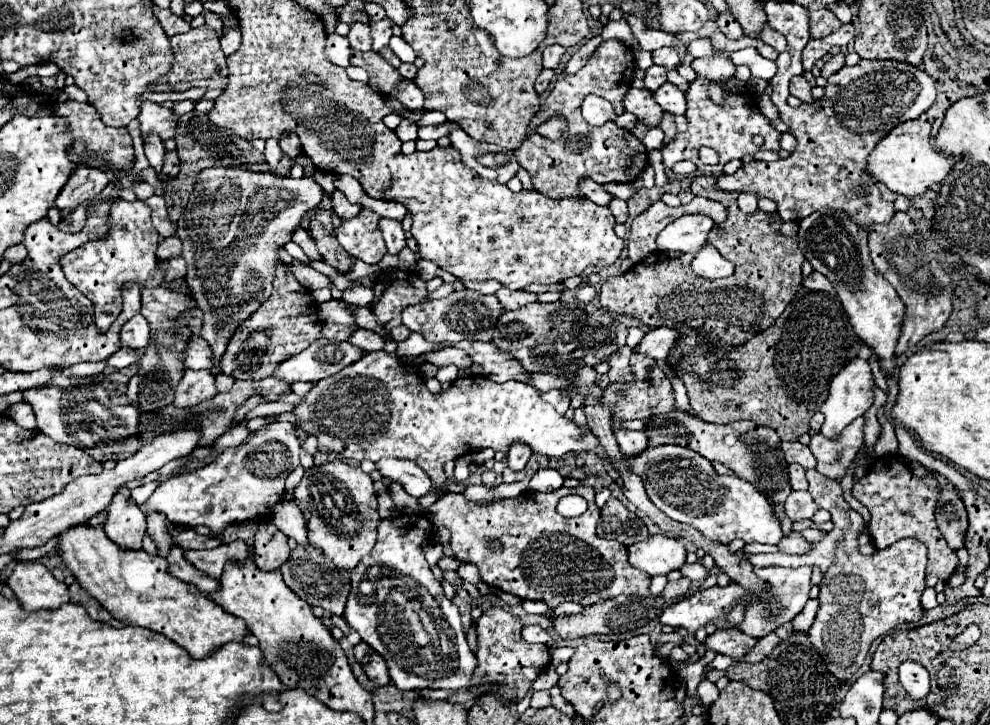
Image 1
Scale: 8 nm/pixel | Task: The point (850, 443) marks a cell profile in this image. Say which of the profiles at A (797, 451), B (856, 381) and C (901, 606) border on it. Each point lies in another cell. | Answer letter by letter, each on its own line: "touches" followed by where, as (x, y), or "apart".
A: touches (813, 456)
B: touches (841, 432)
C: touches (826, 475)

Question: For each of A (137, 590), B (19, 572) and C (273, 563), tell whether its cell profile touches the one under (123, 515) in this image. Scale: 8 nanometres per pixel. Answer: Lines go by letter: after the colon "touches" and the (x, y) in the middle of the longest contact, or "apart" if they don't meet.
A: touches (117, 544)
B: apart
C: apart

